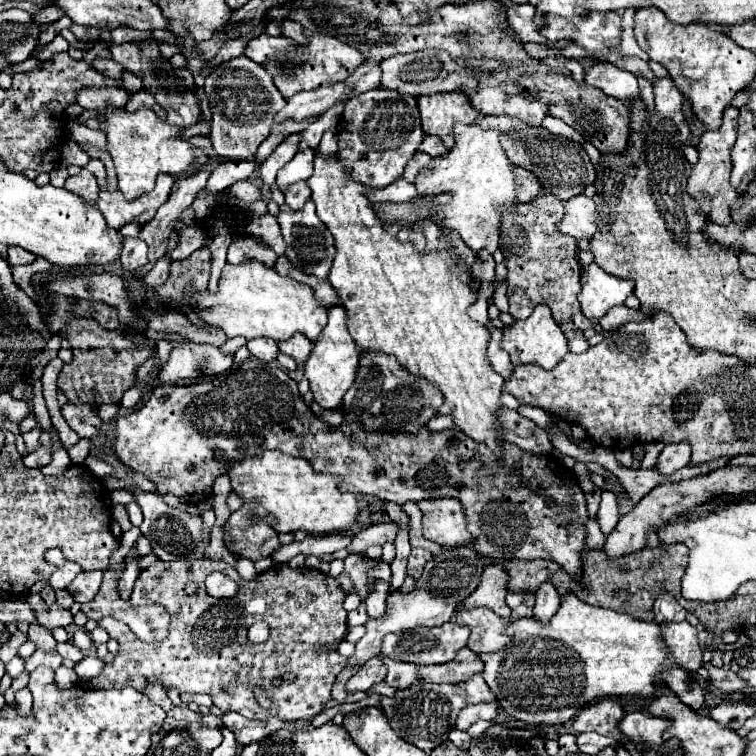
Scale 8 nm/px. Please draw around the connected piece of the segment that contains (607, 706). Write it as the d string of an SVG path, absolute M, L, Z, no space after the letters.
M601 699L589 707L585 707L573 721L573 729L577 733L585 733L585 731L595 731L599 735L607 735L613 737L619 743L621 731L617 729L619 719L625 715L623 708L618 700Z

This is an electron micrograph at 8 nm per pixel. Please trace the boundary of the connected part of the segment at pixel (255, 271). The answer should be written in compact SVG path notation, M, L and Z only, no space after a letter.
M249 261L243 265L227 263L219 281L219 291L197 293L193 299L197 303L195 309L203 311L203 319L219 327L227 337L271 337L277 343L289 341L289 337L295 333L301 333L311 343L317 343L319 333L327 325L329 311L329 307L315 299L315 291L309 285L281 277L277 271L259 261Z

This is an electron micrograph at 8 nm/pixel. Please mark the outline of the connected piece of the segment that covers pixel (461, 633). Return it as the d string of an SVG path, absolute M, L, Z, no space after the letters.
M447 621L445 625L437 629L405 629L405 633L391 633L383 639L381 653L395 659L395 661L405 661L405 663L415 663L415 665L429 665L429 663L447 663L453 661L457 651L467 647L469 639L469 629L457 625L455 621Z

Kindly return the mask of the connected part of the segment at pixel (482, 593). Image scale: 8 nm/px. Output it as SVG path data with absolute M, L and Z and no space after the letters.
M495 563L487 565L481 575L479 587L463 601L463 607L465 609L487 607L499 617L509 617L511 609L505 603L505 595L507 595L505 583L507 583L507 573L501 569L501 565Z

